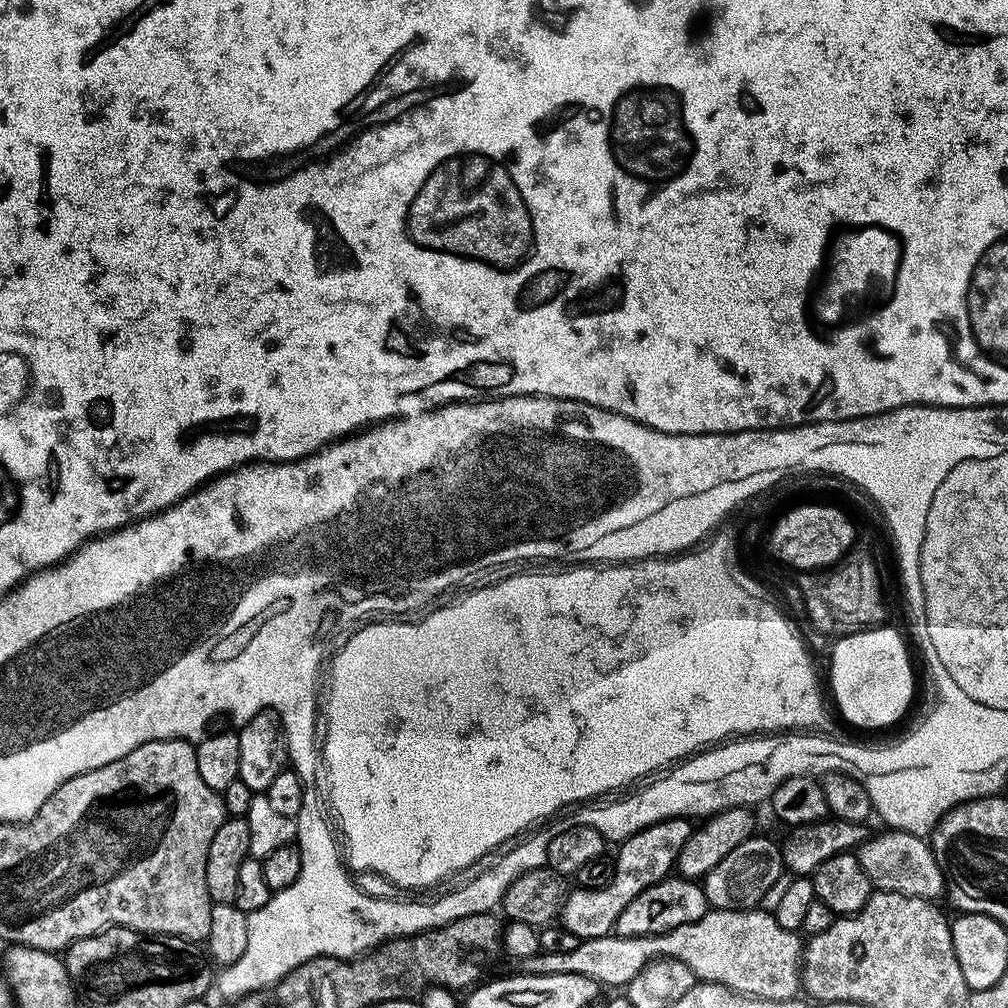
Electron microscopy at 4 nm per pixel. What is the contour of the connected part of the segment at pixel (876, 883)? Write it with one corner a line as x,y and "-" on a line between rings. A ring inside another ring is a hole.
883,830
884,832
872,834
858,848
858,855
862,862
862,870
870,878
873,889
881,892
893,892
894,894
906,894
914,898
922,898
933,902
939,901
939,896
943,897
946,892
946,881
944,872
940,869
940,863
936,860
935,854
932,853
932,845
927,839
915,836
912,830
907,832
898,832
895,830

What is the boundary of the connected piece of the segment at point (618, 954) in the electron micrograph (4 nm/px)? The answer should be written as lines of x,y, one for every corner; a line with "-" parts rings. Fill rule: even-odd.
712,908
698,922
674,926
674,930
657,936
599,936
582,940
574,950
541,950
532,957
522,957
518,966
526,976
582,974
601,986
626,986
651,960
667,958
688,966
697,981
705,984
721,984
735,992
767,1000
794,1000
802,992
802,940
798,937
795,931
783,929
773,913

